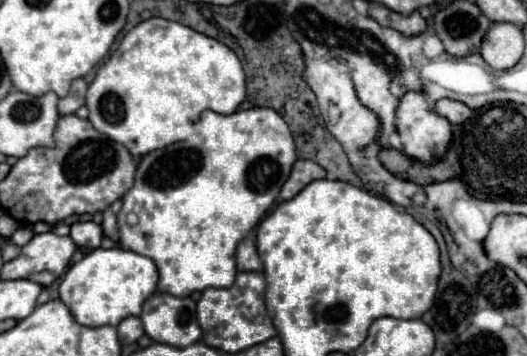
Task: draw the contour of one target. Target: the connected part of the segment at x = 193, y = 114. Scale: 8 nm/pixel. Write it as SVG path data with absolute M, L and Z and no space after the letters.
M151 17L151 19L147 19L147 21L139 23L139 25L135 25L135 27L123 37L123 41L121 41L121 45L117 47L117 51L99 67L99 71L97 71L97 75L95 75L95 79L93 79L93 83L91 83L89 89L87 89L87 109L89 109L89 121L93 123L93 127L95 127L97 131L101 131L103 135L107 135L109 139L113 139L113 141L125 145L125 147L129 149L129 153L135 155L135 157L143 157L143 155L147 155L147 153L151 153L151 151L157 151L157 149L163 149L163 147L167 147L167 145L171 145L171 143L183 141L183 129L185 129L185 123L187 123L187 121L197 123L197 119L201 117L201 113L207 111L207 109L215 111L215 113L229 115L229 113L233 113L233 111L241 105L243 99L245 99L245 73L243 73L243 65L241 65L241 61L237 59L237 55L235 55L227 45L219 43L217 39L211 39L211 37L207 37L207 35L203 35L203 33L197 33L197 31L191 29L191 27L185 27L185 25L181 25L181 23L167 21L167 19L161 19L161 17Z

